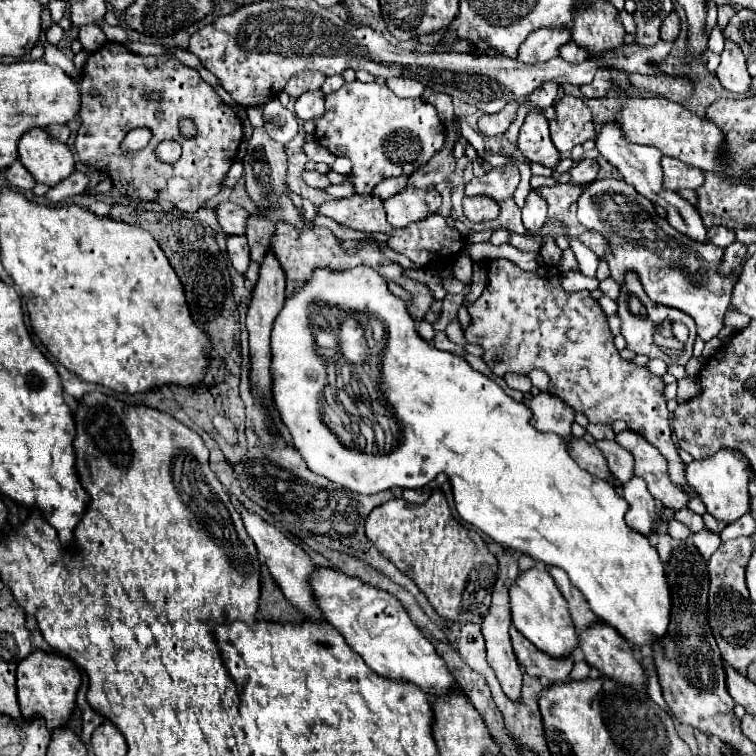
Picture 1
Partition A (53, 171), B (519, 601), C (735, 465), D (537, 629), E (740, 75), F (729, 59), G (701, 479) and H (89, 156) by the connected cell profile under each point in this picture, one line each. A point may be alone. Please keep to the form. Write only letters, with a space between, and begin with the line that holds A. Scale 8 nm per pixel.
A
B D
C G
E F
H

